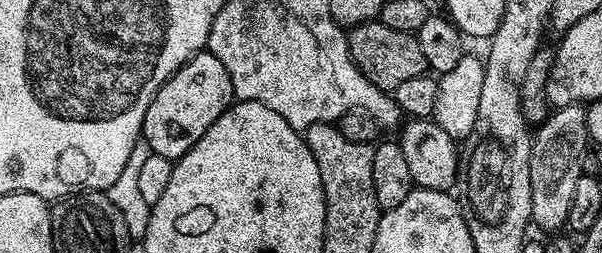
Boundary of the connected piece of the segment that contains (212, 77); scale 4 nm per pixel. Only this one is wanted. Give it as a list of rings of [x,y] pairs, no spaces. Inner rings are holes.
[[[207,52],[195,54],[161,84],[154,100],[150,100],[140,129],[142,140],[151,153],[173,160],[181,158],[195,142],[202,140],[210,124],[214,124],[233,101],[230,72],[226,72],[222,60]]]

